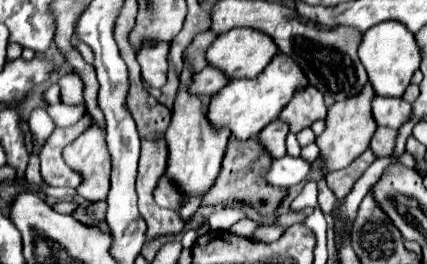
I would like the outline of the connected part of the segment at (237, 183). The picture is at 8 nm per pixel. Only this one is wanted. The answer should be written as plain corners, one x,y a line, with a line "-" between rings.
252,137
244,143
236,143
234,139
230,139
224,161
222,161
222,173
216,179
216,187
212,187
212,191
204,197
204,203
214,205
214,203
226,201
230,197
236,197
236,199
252,201
252,205
262,213
272,213
278,207
278,203
282,201
284,189
264,187
264,183
260,183
260,179
256,179
256,175
260,175
260,171
264,171
264,167
268,167
268,163
270,163
268,155
264,155
264,151
260,151
260,147
256,147
256,137

